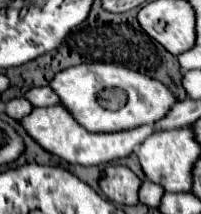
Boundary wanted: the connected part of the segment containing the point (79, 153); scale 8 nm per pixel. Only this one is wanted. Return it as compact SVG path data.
M65 106L35 108L33 114L29 114L21 120L21 124L29 132L29 136L33 136L47 152L51 152L71 164L81 164L81 166L97 166L97 164L107 164L107 162L119 160L119 158L127 158L145 142L145 138L149 138L153 134L151 126L141 126L137 130L111 132L111 134L89 132L73 118L73 114L69 114L69 110L65 110Z

